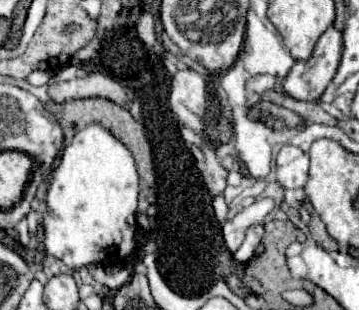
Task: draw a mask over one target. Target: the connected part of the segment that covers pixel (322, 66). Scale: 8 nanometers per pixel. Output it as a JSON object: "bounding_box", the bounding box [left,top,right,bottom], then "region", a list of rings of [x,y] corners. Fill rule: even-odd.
{"bounding_box":[283,27,341,101],"region":[[[329,27],[307,61],[295,61],[283,79],[283,91],[299,101],[317,101],[335,77],[341,61],[341,33]]]}

